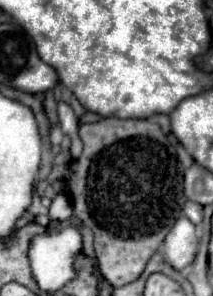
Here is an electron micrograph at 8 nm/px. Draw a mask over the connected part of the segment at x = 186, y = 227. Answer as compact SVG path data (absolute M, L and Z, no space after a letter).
M179 217L163 241L165 261L169 261L173 269L181 271L183 267L193 263L195 251L197 251L195 225L187 217Z

